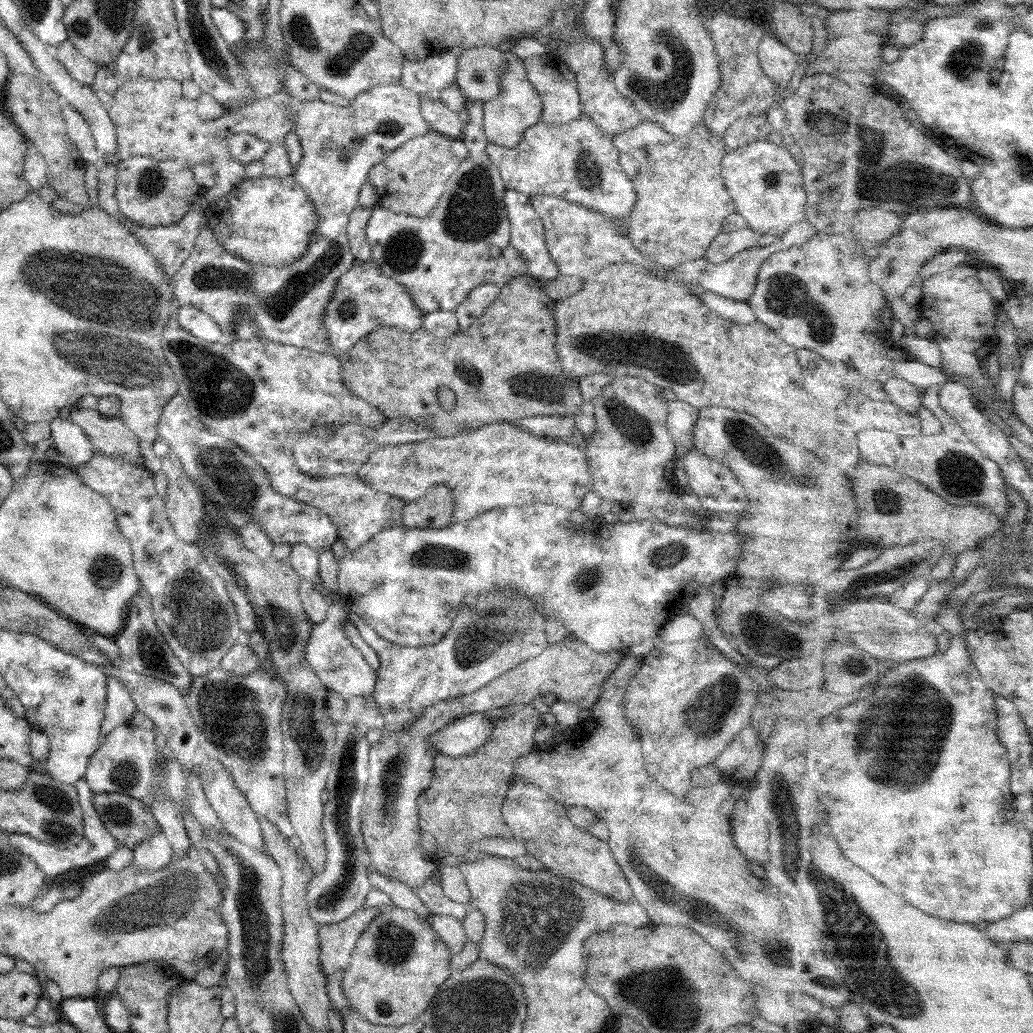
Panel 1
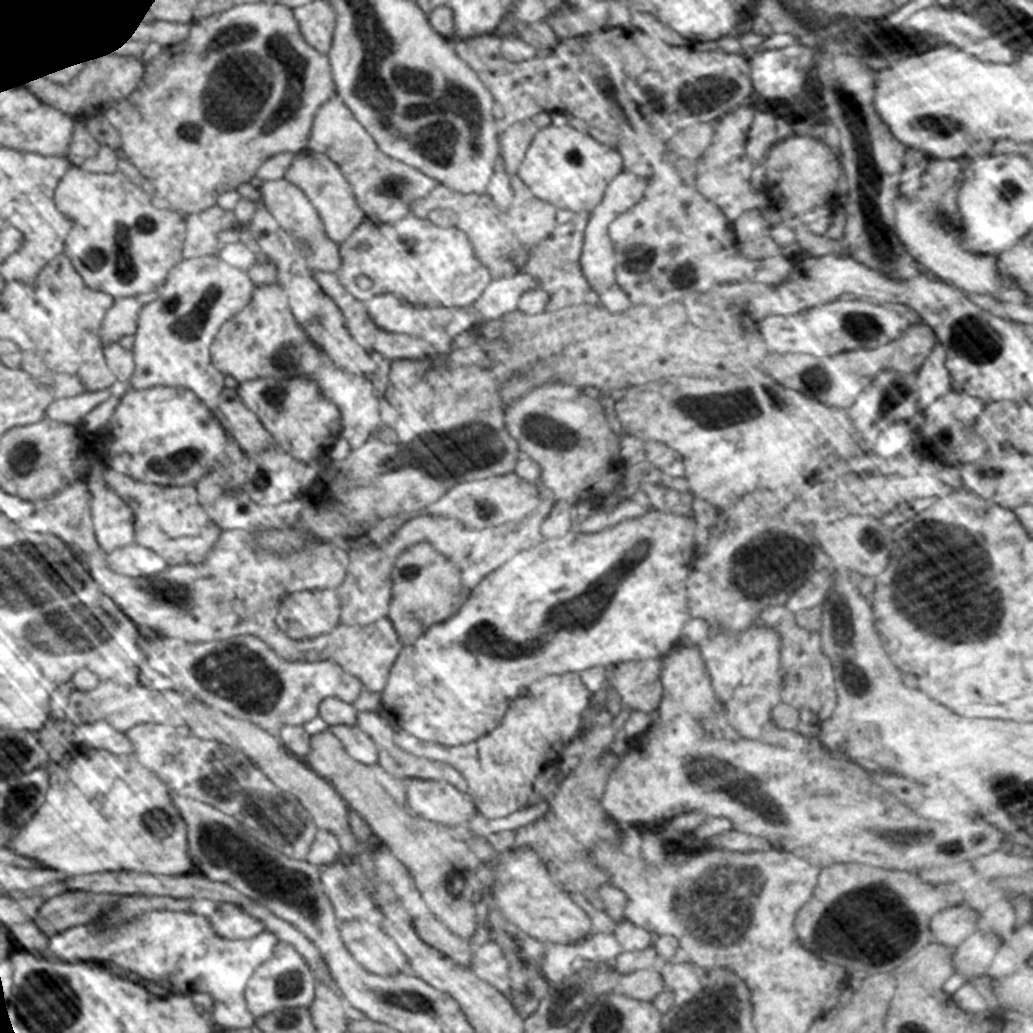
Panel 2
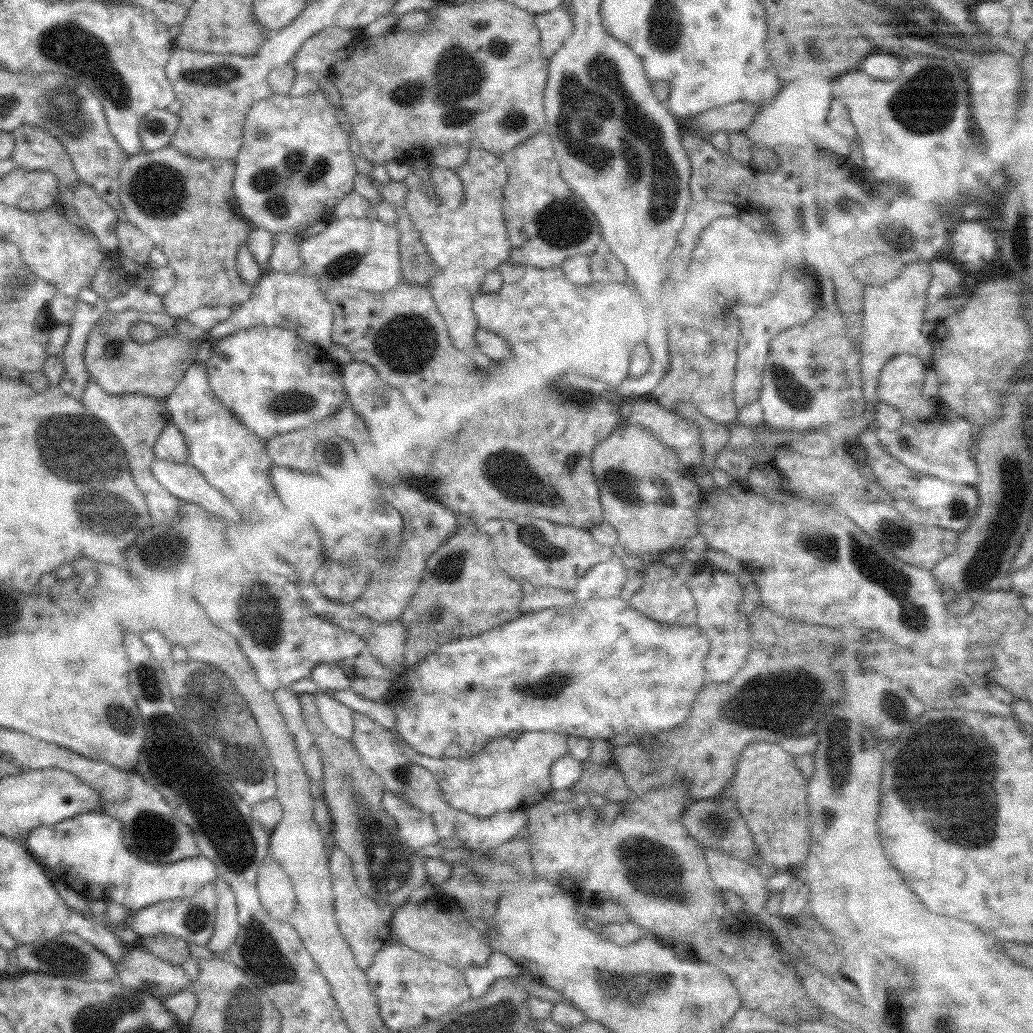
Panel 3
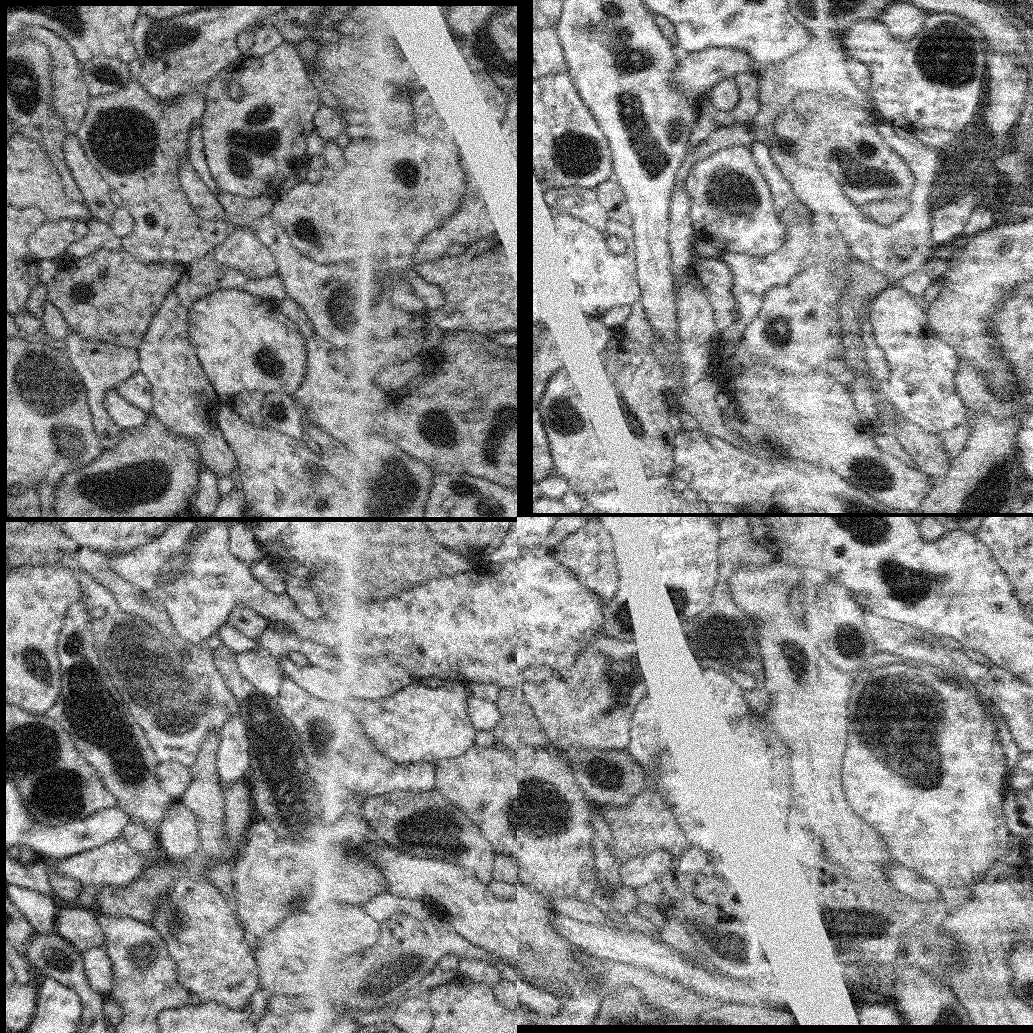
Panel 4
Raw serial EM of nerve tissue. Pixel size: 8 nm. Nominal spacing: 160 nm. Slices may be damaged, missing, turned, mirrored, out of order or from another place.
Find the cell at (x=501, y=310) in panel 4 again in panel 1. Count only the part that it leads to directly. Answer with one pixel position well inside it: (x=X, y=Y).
(x=576, y=161)

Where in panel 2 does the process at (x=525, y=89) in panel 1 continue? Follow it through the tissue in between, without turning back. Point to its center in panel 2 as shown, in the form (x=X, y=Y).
(x=292, y=208)

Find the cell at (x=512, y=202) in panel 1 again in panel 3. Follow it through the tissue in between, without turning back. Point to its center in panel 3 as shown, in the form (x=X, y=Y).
(x=466, y=243)

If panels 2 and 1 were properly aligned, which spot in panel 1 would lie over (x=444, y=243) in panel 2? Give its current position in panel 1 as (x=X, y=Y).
(x=622, y=194)

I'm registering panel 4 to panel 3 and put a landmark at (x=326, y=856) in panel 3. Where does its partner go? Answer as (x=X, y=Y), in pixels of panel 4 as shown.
(x=241, y=814)

